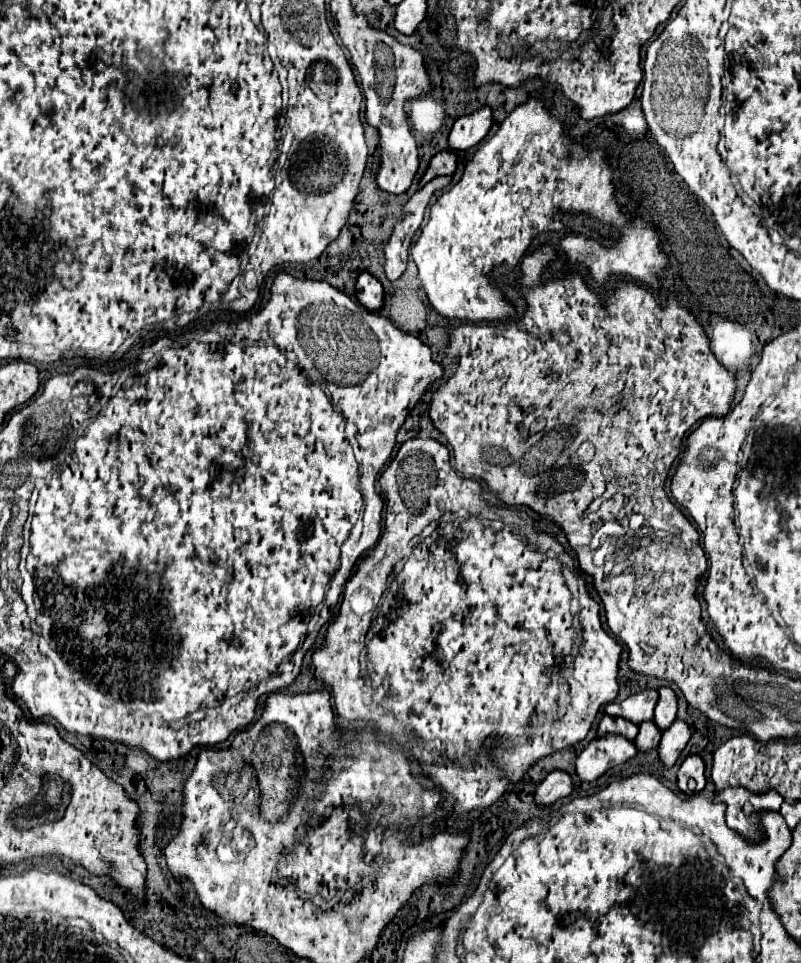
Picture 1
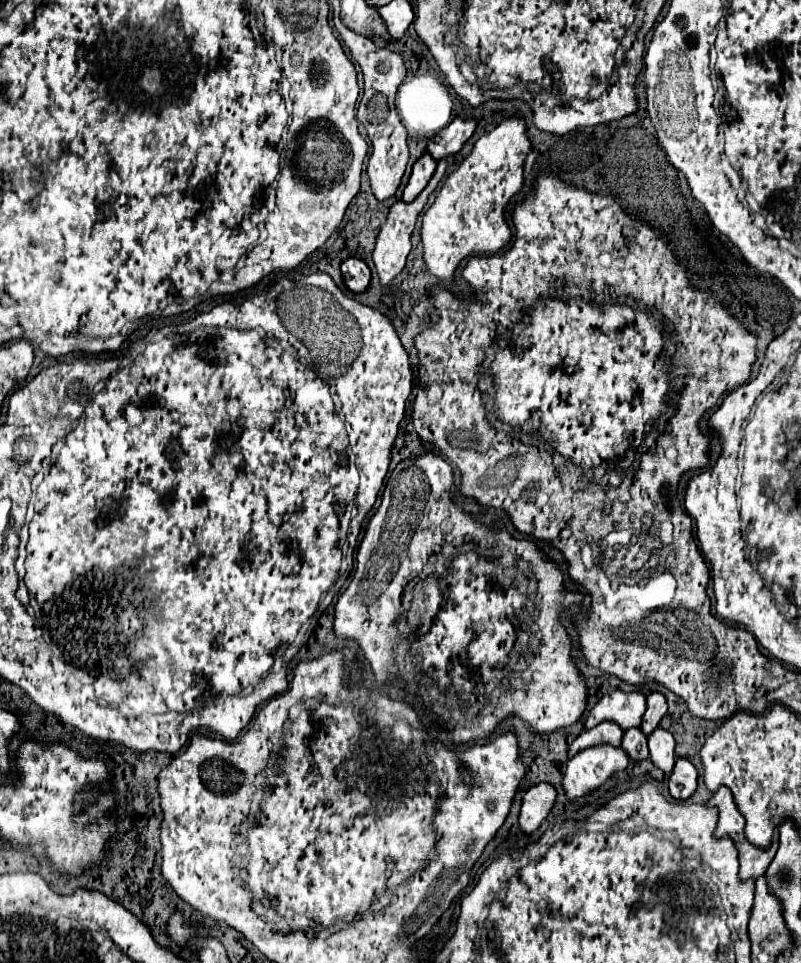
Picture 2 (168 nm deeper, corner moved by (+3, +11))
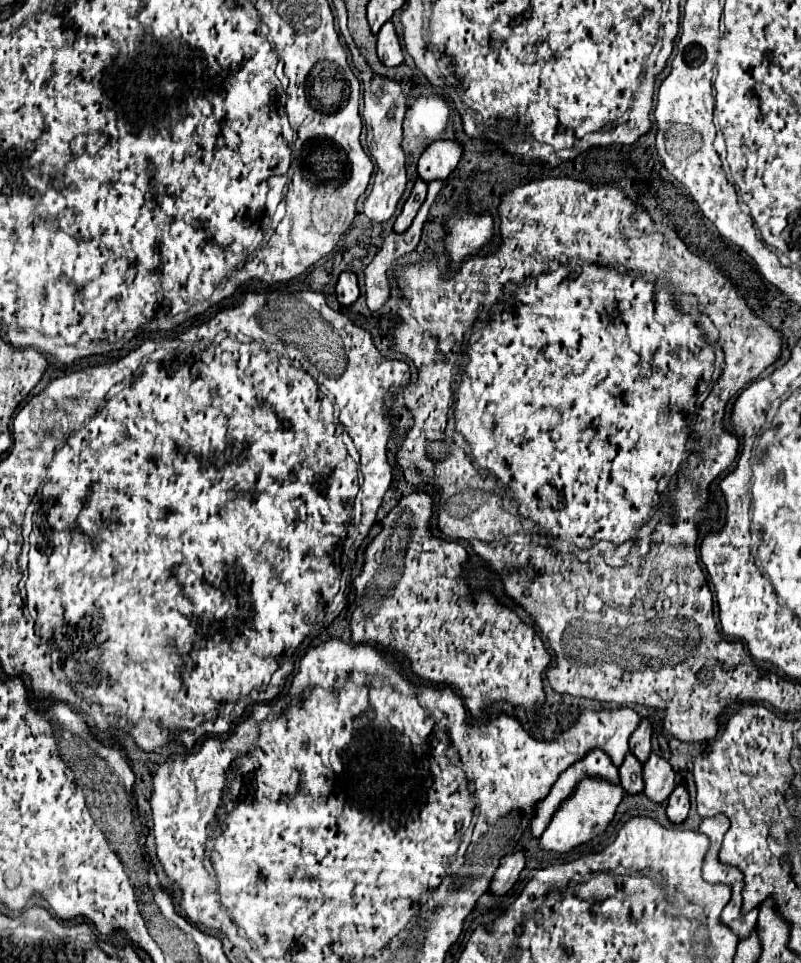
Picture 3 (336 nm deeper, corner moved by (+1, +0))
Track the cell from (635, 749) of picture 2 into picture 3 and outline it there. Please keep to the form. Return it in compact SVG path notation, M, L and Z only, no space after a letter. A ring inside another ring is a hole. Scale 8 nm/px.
M626 754L622 766L620 766L620 784L626 792L636 794L644 790L642 782L642 764L634 758L634 754Z

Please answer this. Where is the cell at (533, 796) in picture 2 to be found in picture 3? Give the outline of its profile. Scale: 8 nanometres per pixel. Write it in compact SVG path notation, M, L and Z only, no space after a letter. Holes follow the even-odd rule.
M518 848L516 852L506 854L492 878L492 884L490 884L492 892L506 894L518 880L518 874L522 872L524 862L526 862L526 848Z

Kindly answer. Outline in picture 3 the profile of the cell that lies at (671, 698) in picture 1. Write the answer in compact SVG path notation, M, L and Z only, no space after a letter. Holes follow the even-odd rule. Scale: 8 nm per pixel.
M642 718L640 726L636 728L636 732L630 738L630 750L632 754L640 760L646 762L646 758L650 756L650 740L652 740L652 722L650 718Z

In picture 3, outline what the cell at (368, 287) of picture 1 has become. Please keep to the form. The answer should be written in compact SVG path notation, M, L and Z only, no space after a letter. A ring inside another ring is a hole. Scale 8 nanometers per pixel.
M342 272L336 284L336 298L342 306L350 306L358 300L360 290L358 290L358 278L354 272Z

